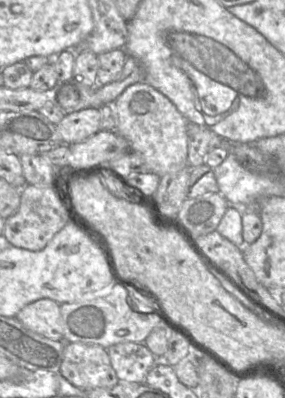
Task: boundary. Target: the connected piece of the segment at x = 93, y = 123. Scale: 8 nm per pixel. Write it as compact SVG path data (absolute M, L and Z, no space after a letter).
M88 107L65 115L56 126L63 144L72 145L82 142L99 132L100 124L100 108Z

